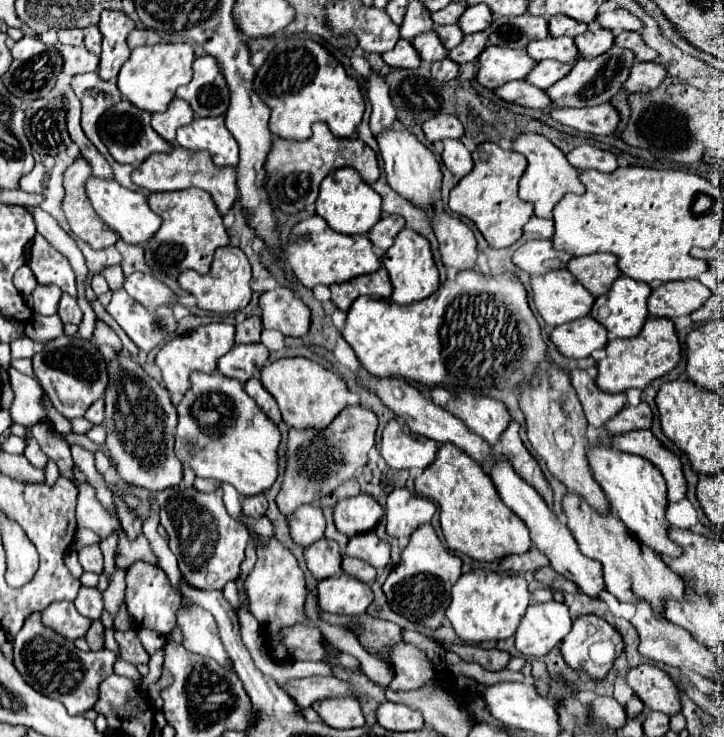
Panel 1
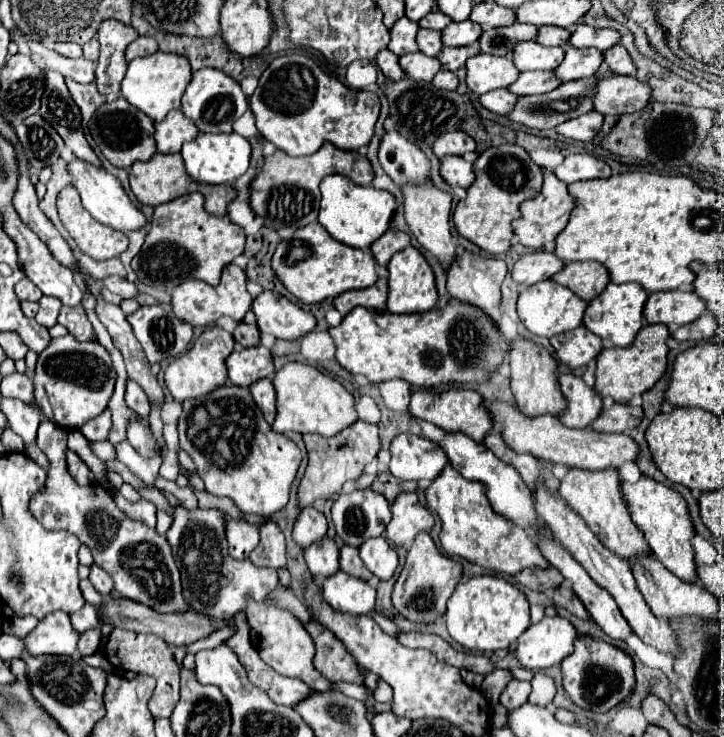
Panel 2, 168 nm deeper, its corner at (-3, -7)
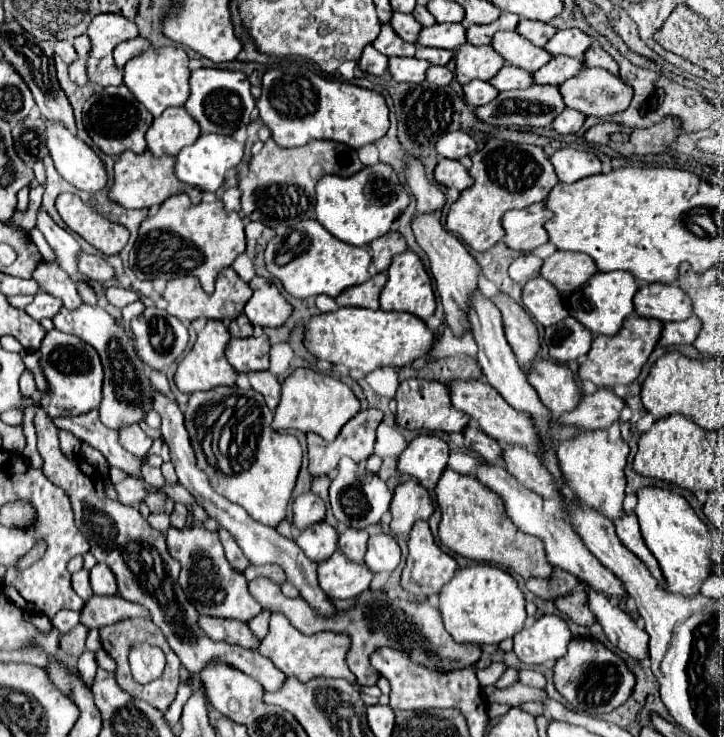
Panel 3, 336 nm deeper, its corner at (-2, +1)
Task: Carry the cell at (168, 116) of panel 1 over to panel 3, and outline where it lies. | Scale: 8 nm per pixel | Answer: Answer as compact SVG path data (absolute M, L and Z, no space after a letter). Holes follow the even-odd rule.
M166 108L148 128L146 142L154 156L176 156L180 148L194 144L198 136L200 126L184 108Z

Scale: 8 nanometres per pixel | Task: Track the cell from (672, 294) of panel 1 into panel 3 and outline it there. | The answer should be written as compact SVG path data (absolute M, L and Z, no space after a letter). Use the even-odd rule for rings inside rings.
M642 284L634 296L634 310L638 316L656 318L660 322L686 320L692 316L690 298L678 286L670 284Z

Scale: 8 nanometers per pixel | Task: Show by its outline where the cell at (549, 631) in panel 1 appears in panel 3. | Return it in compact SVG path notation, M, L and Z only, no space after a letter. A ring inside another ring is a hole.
M542 616L514 636L514 652L524 664L542 664L566 654L572 634L560 616Z

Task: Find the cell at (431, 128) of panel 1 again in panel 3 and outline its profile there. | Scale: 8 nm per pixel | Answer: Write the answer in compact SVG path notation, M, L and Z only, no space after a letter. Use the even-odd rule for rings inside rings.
M448 132L438 140L436 152L444 158L460 160L462 156L472 156L476 152L476 142L466 132Z

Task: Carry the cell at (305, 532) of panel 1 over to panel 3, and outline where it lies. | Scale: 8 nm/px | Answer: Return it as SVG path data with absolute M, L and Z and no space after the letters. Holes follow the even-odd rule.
M306 492L306 494L300 494L294 502L292 502L292 522L294 526L298 526L300 530L312 526L312 524L318 524L324 520L324 502L320 496L316 496L314 492Z

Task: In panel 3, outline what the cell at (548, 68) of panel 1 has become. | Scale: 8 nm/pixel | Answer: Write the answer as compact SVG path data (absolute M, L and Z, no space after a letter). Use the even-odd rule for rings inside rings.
M506 64L506 66L498 72L498 76L490 78L488 82L490 82L498 92L516 90L516 88L522 90L522 88L532 86L532 74L526 72L526 70L522 70L522 68L514 68L514 66Z

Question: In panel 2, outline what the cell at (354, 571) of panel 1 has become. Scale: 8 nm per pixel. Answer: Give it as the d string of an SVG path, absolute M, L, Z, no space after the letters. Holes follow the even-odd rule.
M343 546L341 548L341 570L355 576L355 578L361 578L361 580L373 578L373 574L365 568L363 560L359 558L359 550L353 548L353 546Z

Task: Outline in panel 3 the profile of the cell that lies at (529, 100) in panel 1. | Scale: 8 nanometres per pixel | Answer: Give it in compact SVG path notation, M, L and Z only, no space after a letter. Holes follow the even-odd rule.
M472 80L470 84L464 84L462 86L462 92L464 92L464 100L470 108L478 108L478 106L484 106L488 104L490 100L496 98L496 90L490 88L488 82L482 82L482 80Z

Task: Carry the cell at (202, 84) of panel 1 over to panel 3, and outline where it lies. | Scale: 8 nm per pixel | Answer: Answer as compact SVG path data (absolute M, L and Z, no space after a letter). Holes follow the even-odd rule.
M198 68L190 76L190 96L184 104L186 112L200 124L202 134L230 136L236 128L250 124L254 110L254 98L250 94L250 82L242 72L230 72L220 68Z

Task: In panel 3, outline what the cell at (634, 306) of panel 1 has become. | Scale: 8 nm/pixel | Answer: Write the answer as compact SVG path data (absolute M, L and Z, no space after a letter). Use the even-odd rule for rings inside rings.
M596 272L586 284L566 296L566 306L570 316L586 326L592 334L614 336L622 328L622 322L634 312L632 298L636 290L638 286L630 272Z

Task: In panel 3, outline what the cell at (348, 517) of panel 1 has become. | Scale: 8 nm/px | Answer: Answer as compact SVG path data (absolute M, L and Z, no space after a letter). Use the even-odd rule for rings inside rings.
M350 458L340 460L340 464L336 468L336 476L330 482L330 506L332 506L332 512L338 522L344 522L346 526L352 526L358 530L378 524L380 518L390 508L390 498L392 498L392 494L388 490L388 486L378 478L378 474L368 472L364 466L356 464Z

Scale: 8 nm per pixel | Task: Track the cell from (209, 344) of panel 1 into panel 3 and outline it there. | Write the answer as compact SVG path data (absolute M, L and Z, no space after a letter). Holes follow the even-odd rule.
M208 320L206 322L206 326L198 332L198 338L196 338L192 350L178 364L174 380L176 380L176 386L180 392L192 394L198 390L212 390L218 386L236 386L238 372L224 358L224 348L226 348L228 340L230 340L230 332L228 332L224 322L220 322L220 320Z

